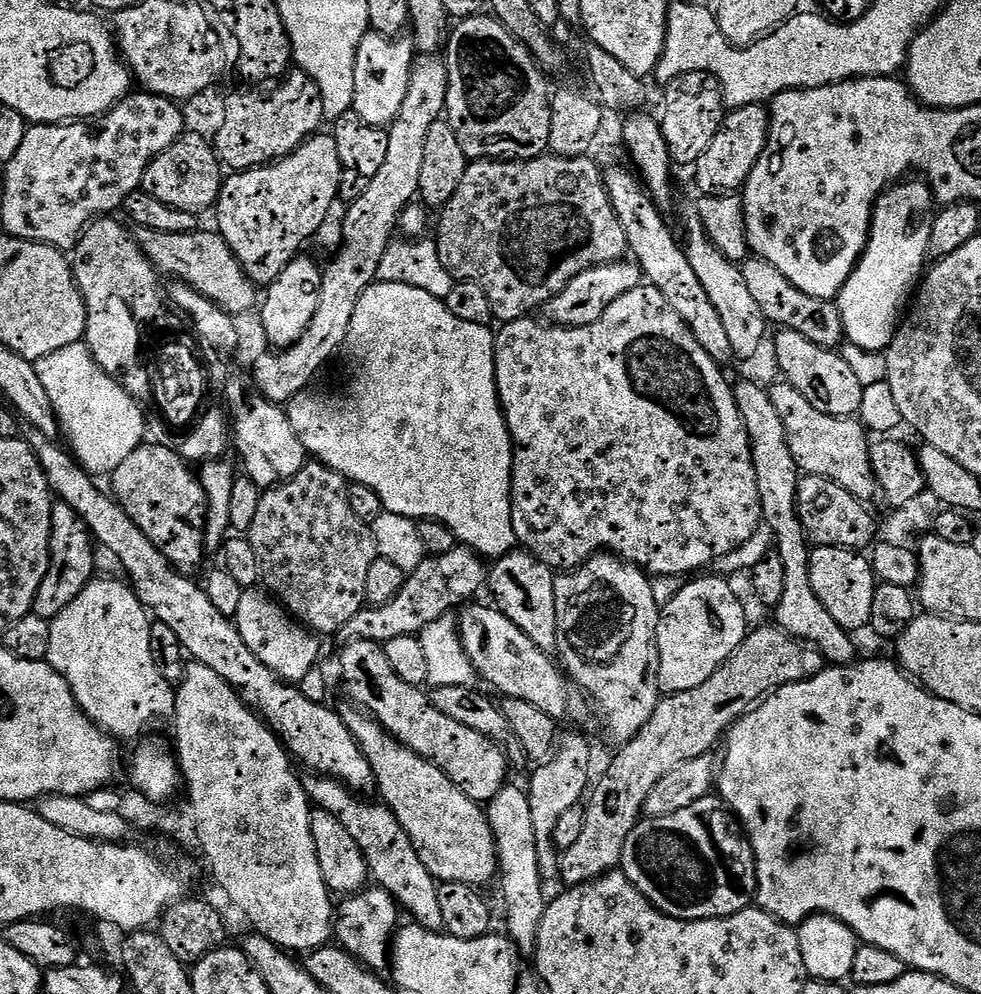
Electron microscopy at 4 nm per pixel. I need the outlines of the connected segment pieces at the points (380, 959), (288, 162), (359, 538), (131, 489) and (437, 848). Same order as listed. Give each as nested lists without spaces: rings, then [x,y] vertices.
[[[368,886],[339,901],[334,912],[334,940],[344,951],[355,956],[373,972],[380,974],[389,967],[390,945],[396,934],[398,921],[402,916],[394,897],[379,886]]]
[[[324,135],[312,136],[301,148],[281,160],[275,160],[273,164],[263,164],[245,172],[232,172],[220,187],[220,199],[214,209],[215,227],[226,246],[230,246],[234,258],[238,258],[248,279],[257,286],[267,286],[276,281],[289,262],[301,255],[303,248],[300,247],[327,222],[332,203],[337,203],[340,194],[338,146],[335,135]]]
[[[306,462],[302,466],[302,470],[298,470],[298,474],[294,474],[294,478],[290,478],[284,484],[277,484],[275,488],[261,491],[258,511],[254,514],[254,522],[250,526],[250,530],[246,533],[246,539],[254,546],[254,554],[258,554],[263,587],[275,599],[279,600],[285,609],[295,619],[299,620],[305,628],[316,634],[321,634],[320,632],[339,633],[346,626],[346,622],[350,622],[350,618],[354,618],[354,614],[358,614],[361,608],[365,607],[366,577],[370,566],[374,566],[374,562],[378,559],[376,539],[374,538],[371,527],[364,524],[362,518],[358,518],[358,514],[354,514],[353,508],[350,507],[348,486],[349,481],[345,480],[342,474],[335,472],[333,468],[327,468],[326,465],[319,462]]]
[[[155,442],[141,444],[134,454],[127,456],[110,474],[112,480],[111,495],[120,503],[122,510],[130,514],[130,518],[162,550],[164,557],[186,576],[195,577],[200,563],[204,560],[206,545],[206,522],[208,521],[208,495],[200,484],[199,475],[190,467],[189,461],[183,460],[174,450]]]
[[[344,702],[344,705],[339,705],[338,711],[344,720],[344,725],[358,742],[360,752],[366,758],[366,762],[370,762],[370,770],[376,779],[375,791],[380,792],[379,799],[387,804],[394,818],[398,818],[410,842],[414,842],[414,850],[418,858],[422,858],[422,866],[426,866],[426,870],[430,870],[432,877],[440,884],[462,882],[481,886],[480,884],[488,884],[491,880],[493,883],[498,876],[496,839],[492,837],[485,809],[477,801],[466,798],[466,794],[462,794],[462,790],[458,790],[458,786],[454,786],[454,782],[450,782],[450,778],[446,778],[446,774],[438,766],[414,754],[414,750],[410,750],[402,742],[394,739],[363,708]]]

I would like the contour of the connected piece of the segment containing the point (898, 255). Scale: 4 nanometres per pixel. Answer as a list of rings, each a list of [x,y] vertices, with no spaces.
[[[915,179],[897,183],[876,200],[868,245],[838,297],[847,343],[872,352],[884,352],[896,337],[896,329],[930,260],[928,247],[938,201],[923,179]]]

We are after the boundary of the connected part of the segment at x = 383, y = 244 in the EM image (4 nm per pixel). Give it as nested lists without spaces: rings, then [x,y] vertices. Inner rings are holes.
[[[424,54],[413,63],[410,74],[410,86],[406,90],[406,98],[402,101],[402,110],[398,110],[398,118],[388,128],[390,147],[386,154],[386,163],[378,170],[370,186],[362,194],[362,198],[351,201],[347,205],[348,213],[344,216],[344,241],[336,252],[336,257],[327,265],[323,265],[322,290],[318,298],[318,310],[314,310],[314,318],[310,318],[310,326],[306,326],[306,334],[298,338],[296,344],[289,348],[267,350],[252,364],[252,380],[256,383],[255,391],[266,400],[281,406],[309,387],[308,384],[324,368],[324,363],[344,348],[350,330],[350,318],[354,318],[354,310],[358,310],[358,302],[369,286],[377,283],[378,266],[382,266],[382,254],[386,254],[388,245],[392,243],[398,232],[400,215],[420,194],[422,178],[422,157],[426,150],[426,137],[430,126],[441,119],[446,112],[446,94],[448,93],[448,66],[439,55]]]

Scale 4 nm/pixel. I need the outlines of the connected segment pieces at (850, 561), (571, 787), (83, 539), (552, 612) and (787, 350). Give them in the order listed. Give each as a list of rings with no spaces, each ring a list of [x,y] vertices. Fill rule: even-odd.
[[[821,548],[811,549],[808,558],[808,573],[810,586],[826,606],[830,618],[838,622],[849,634],[856,634],[859,628],[867,629],[870,625],[870,609],[874,603],[874,590],[877,586],[876,571],[872,569],[871,559],[867,555],[850,548]]]
[[[568,732],[565,736],[563,733],[552,755],[533,767],[536,769],[532,772],[532,781],[526,784],[530,814],[534,821],[534,838],[538,838],[538,866],[545,881],[555,881],[560,875],[560,852],[554,842],[554,826],[558,826],[565,810],[577,807],[585,799],[590,780],[588,784],[588,772],[584,768],[591,764],[592,748],[588,745],[587,738],[576,732]]]
[[[59,502],[52,506],[52,533],[50,534],[50,566],[46,570],[46,578],[42,578],[42,586],[38,586],[38,594],[32,603],[32,611],[42,618],[53,620],[97,575],[94,558],[94,541],[88,531],[86,522],[78,518],[78,510]]]
[[[513,550],[499,557],[491,565],[487,587],[492,588],[495,607],[500,609],[518,630],[543,652],[549,654],[557,651],[556,635],[558,634],[558,614],[554,606],[554,582],[557,573],[546,562],[527,550]]]
[[[780,330],[775,333],[776,336],[776,364],[784,371],[783,379],[787,383],[793,384],[818,410],[822,410],[831,416],[855,417],[862,406],[864,388],[858,382],[854,370],[846,366],[843,355],[839,351],[823,348],[810,338],[802,338],[802,334]]]

